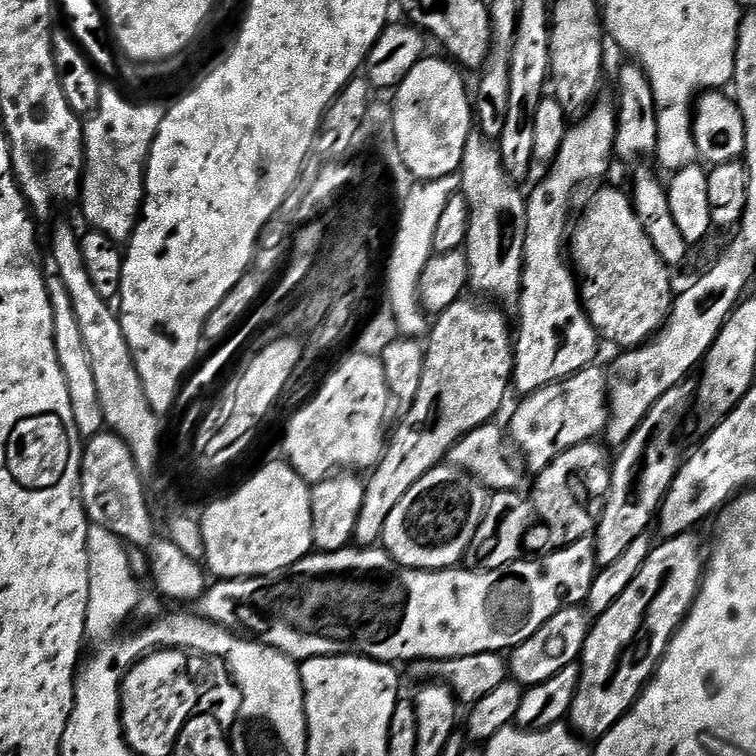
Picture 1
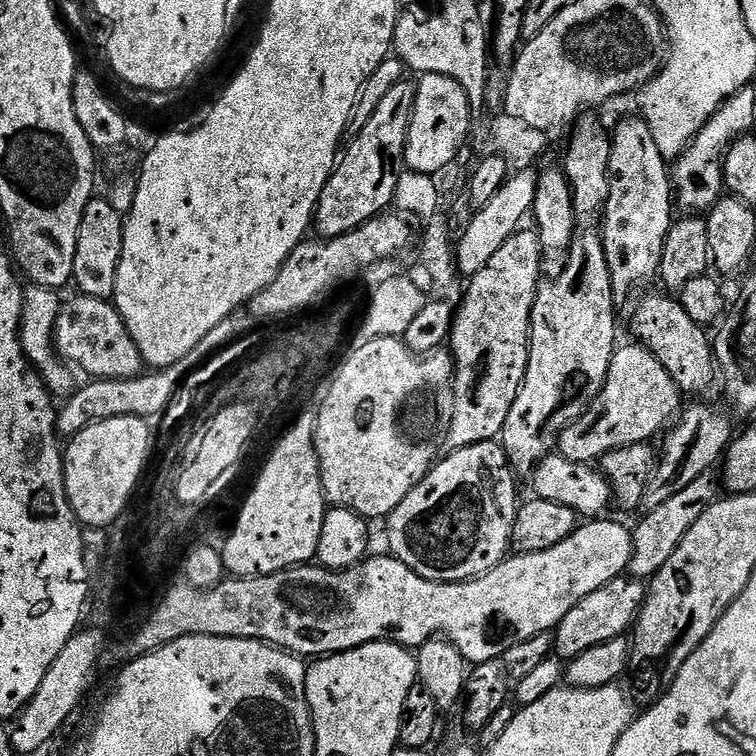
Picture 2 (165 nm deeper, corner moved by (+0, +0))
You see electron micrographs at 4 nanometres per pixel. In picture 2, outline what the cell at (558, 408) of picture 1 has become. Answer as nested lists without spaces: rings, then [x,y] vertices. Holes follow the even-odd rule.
[[[639,342],[631,343],[625,348],[624,345],[617,347],[604,389],[582,418],[574,421],[560,436],[559,455],[570,462],[592,464],[615,448],[651,441],[651,436],[659,437],[677,419],[682,408],[680,387],[649,348]]]

